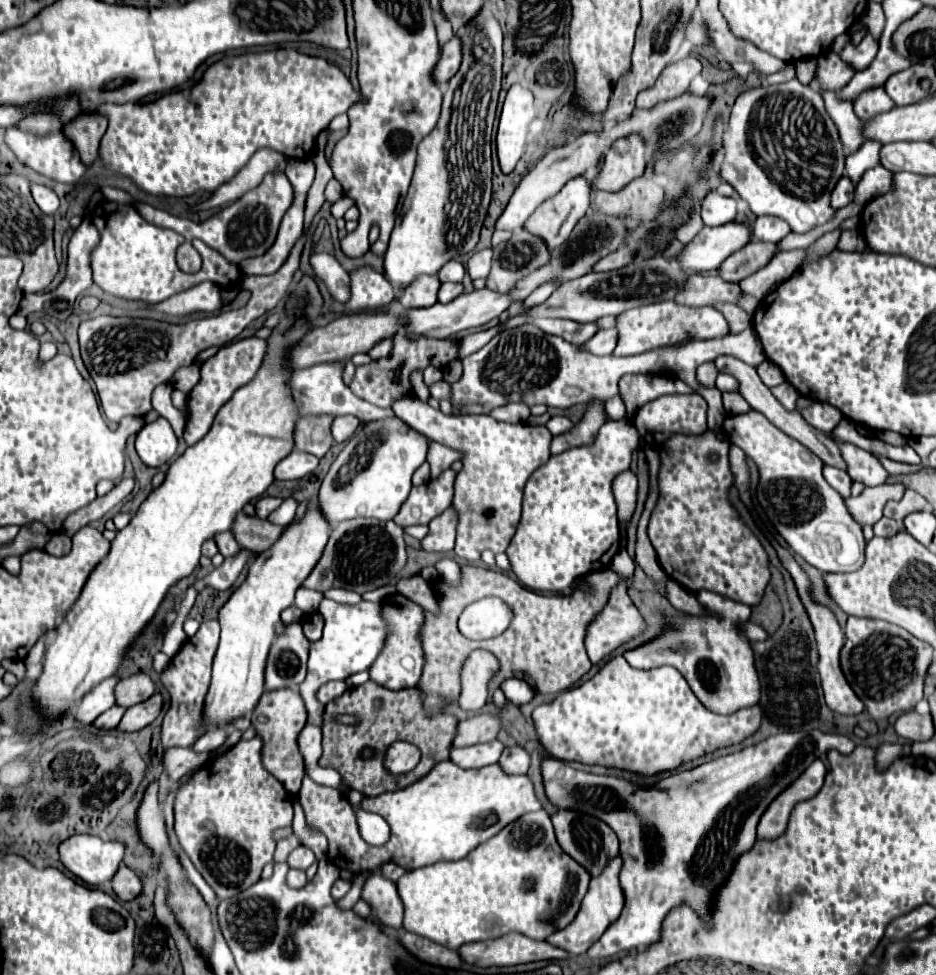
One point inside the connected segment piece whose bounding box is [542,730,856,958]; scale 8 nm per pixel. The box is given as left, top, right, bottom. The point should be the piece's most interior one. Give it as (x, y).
(678, 840)

